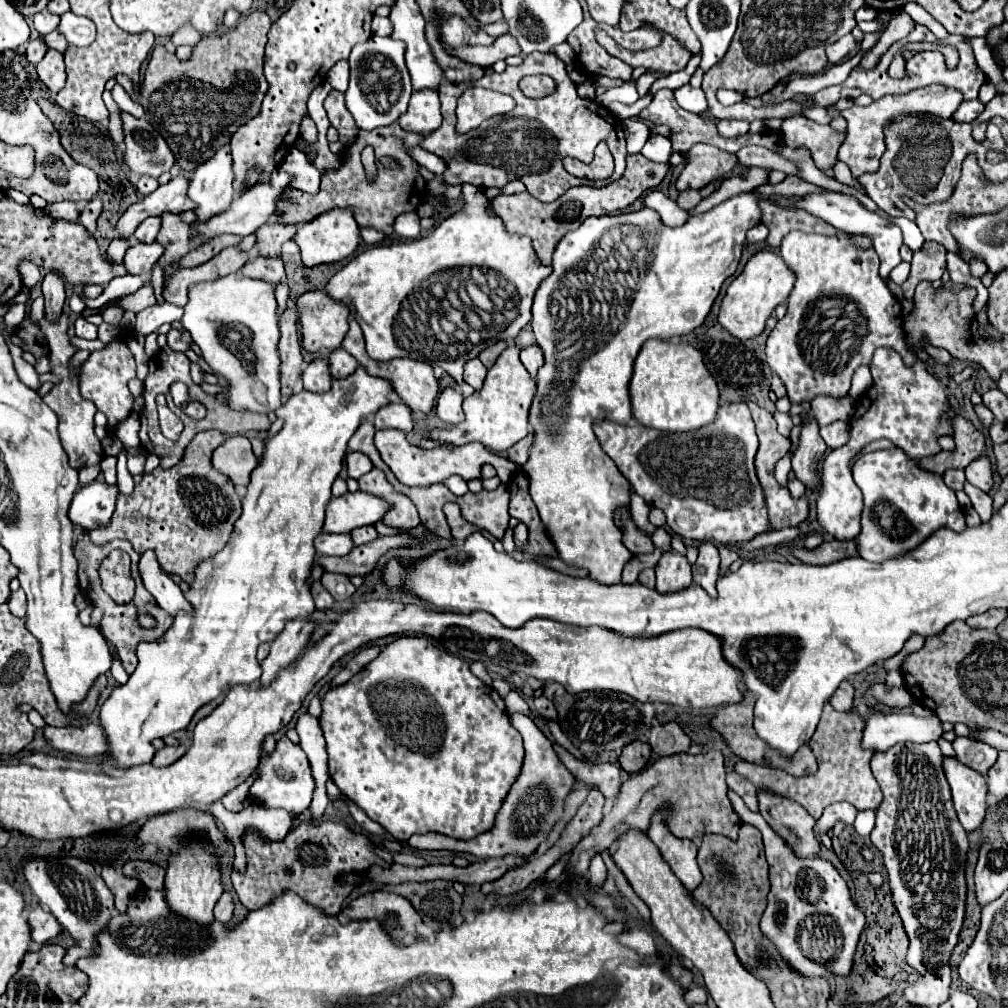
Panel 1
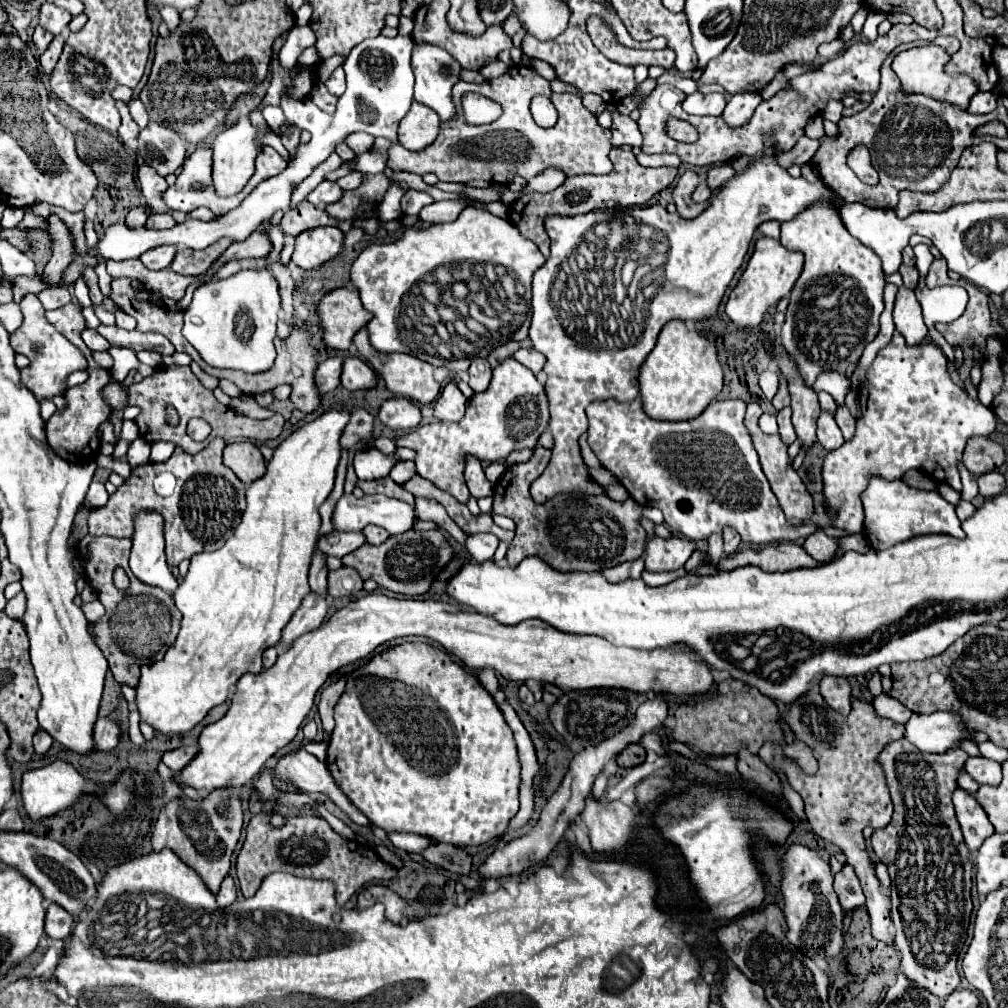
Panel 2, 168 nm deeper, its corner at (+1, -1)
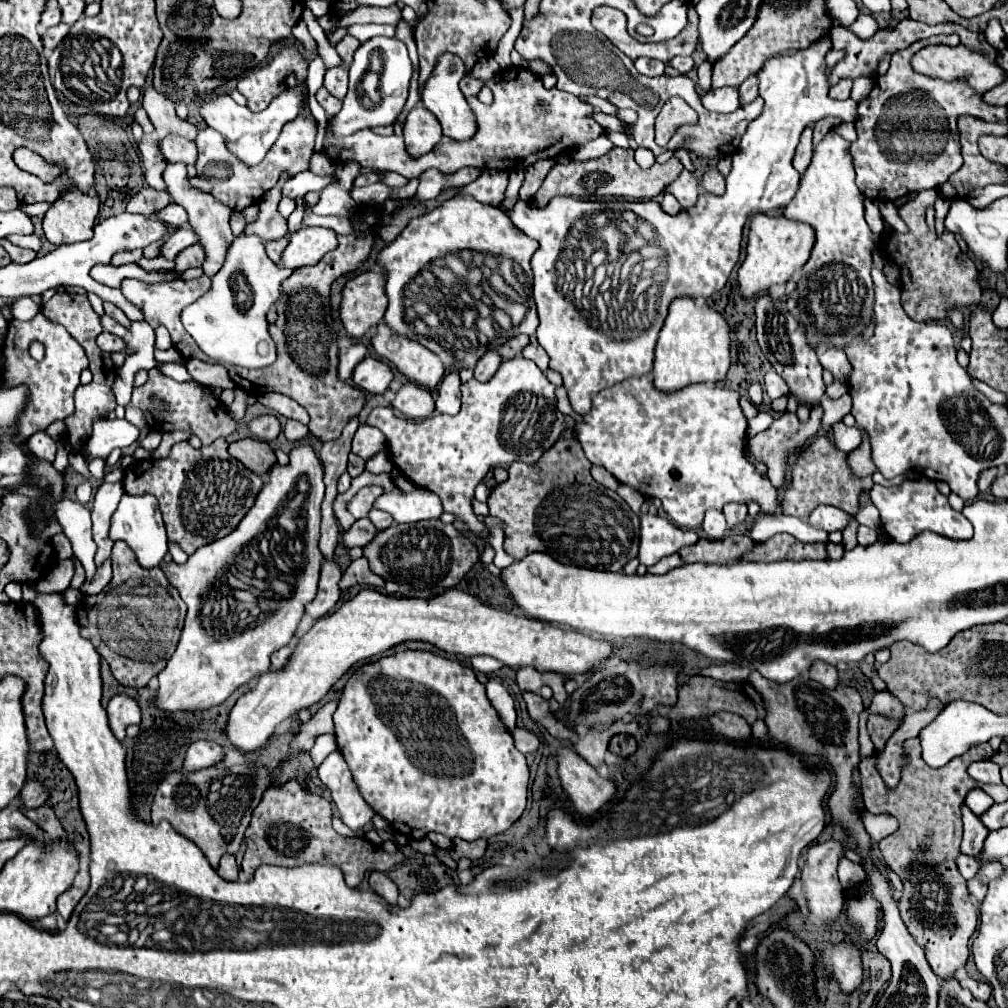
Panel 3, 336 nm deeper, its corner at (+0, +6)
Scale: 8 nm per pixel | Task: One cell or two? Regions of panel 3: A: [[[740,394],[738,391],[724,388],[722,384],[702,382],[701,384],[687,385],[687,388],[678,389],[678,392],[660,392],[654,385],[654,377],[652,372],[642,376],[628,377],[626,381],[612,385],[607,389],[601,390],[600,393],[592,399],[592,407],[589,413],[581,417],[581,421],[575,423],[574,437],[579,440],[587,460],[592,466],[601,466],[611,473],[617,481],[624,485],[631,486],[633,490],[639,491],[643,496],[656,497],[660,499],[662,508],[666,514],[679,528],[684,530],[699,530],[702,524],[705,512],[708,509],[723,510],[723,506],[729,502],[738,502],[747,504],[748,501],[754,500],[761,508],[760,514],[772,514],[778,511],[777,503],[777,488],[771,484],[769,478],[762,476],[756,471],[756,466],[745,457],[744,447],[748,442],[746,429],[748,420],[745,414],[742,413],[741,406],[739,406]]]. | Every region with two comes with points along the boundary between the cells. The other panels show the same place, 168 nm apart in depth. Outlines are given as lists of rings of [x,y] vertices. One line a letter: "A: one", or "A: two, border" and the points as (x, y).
A: one

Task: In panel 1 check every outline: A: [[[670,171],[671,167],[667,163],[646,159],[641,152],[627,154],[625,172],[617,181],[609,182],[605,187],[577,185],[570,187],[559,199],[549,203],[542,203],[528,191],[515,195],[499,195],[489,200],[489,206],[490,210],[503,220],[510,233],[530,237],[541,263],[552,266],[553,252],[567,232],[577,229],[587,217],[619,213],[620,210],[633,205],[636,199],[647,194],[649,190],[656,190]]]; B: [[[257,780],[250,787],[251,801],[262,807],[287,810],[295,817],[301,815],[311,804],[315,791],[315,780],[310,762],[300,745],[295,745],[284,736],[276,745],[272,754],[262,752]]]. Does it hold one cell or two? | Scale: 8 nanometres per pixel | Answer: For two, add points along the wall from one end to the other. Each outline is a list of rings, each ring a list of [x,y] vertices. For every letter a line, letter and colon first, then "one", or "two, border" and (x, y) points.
A: one
B: one

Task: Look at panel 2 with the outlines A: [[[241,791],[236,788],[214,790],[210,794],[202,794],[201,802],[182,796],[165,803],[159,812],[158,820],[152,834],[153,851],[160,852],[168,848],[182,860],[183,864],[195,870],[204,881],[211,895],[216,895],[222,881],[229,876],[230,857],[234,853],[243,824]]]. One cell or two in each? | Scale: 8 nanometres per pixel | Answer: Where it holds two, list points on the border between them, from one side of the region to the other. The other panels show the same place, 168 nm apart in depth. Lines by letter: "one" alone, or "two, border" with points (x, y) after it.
A: one

